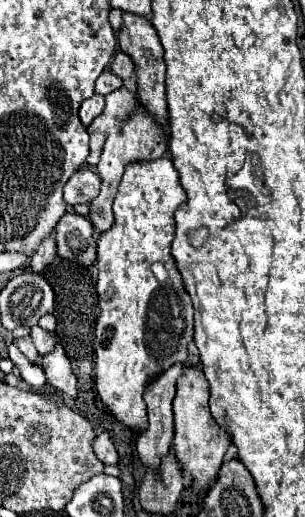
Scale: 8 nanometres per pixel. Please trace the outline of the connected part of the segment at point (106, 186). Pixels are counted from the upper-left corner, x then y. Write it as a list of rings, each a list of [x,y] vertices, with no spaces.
[[[137,104],[135,108],[135,114],[131,116],[129,122],[125,122],[123,126],[117,126],[113,132],[109,132],[107,136],[107,142],[103,146],[103,152],[101,152],[101,160],[97,164],[97,174],[101,178],[101,192],[99,196],[89,204],[89,222],[93,224],[95,232],[107,232],[113,224],[113,210],[111,210],[111,204],[113,204],[113,198],[117,194],[117,186],[121,182],[121,176],[125,172],[125,166],[129,164],[135,164],[135,162],[145,162],[145,160],[157,160],[157,158],[163,158],[163,154],[167,152],[167,136],[163,132],[161,126],[157,126],[155,118],[151,114],[145,112],[145,108],[141,108]]]

